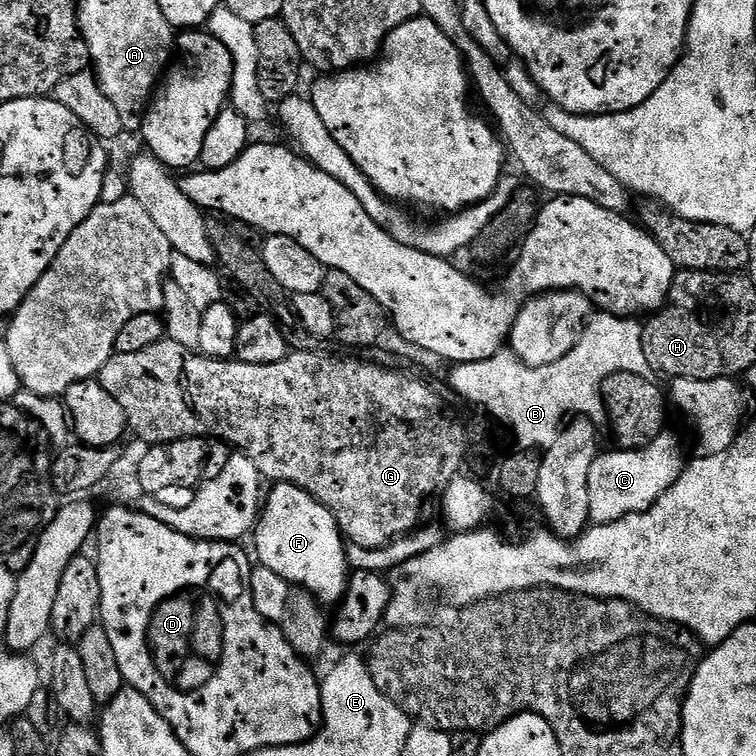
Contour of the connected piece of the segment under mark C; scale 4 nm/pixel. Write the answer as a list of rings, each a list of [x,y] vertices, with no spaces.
[[[665,430],[654,442],[650,442],[647,448],[638,448],[635,450],[615,450],[597,455],[594,466],[590,468],[589,474],[589,521],[592,524],[609,524],[615,520],[621,520],[623,516],[629,516],[635,512],[645,512],[670,490],[674,482],[684,472],[686,459],[684,460],[684,444],[678,437],[672,433],[672,430]]]

